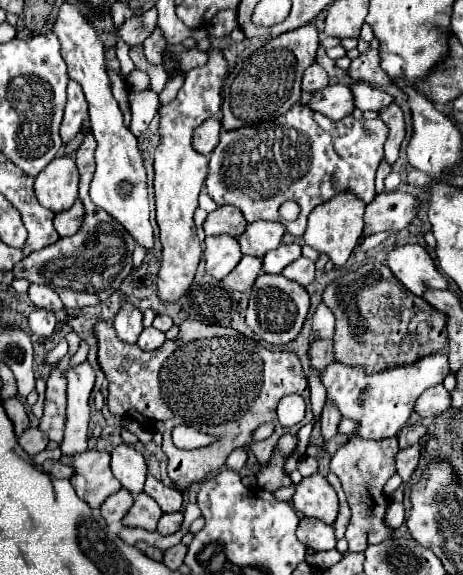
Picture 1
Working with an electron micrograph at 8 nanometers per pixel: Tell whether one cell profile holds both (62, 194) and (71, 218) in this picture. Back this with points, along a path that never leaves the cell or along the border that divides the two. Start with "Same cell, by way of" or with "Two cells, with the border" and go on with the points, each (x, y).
Two cells, with the border (55, 214), (60, 213), (60, 211), (66, 211), (66, 209), (72, 207), (74, 201), (76, 201), (77, 198), (79, 198)

